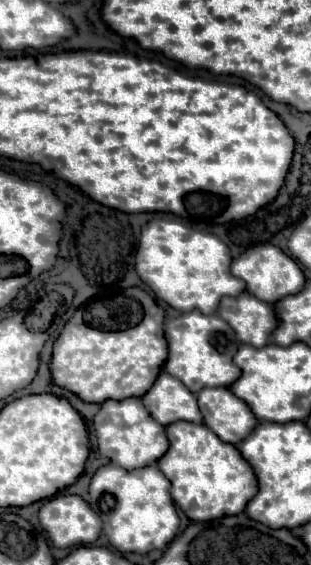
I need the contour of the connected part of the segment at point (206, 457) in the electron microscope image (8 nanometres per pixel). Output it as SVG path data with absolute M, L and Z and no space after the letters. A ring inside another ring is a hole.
M193 422L169 424L167 438L169 450L157 460L157 468L169 478L173 502L189 520L217 520L245 510L249 496L257 492L257 484L253 484L253 472L249 472L249 464L241 460L241 454L233 444L219 440L205 424Z

